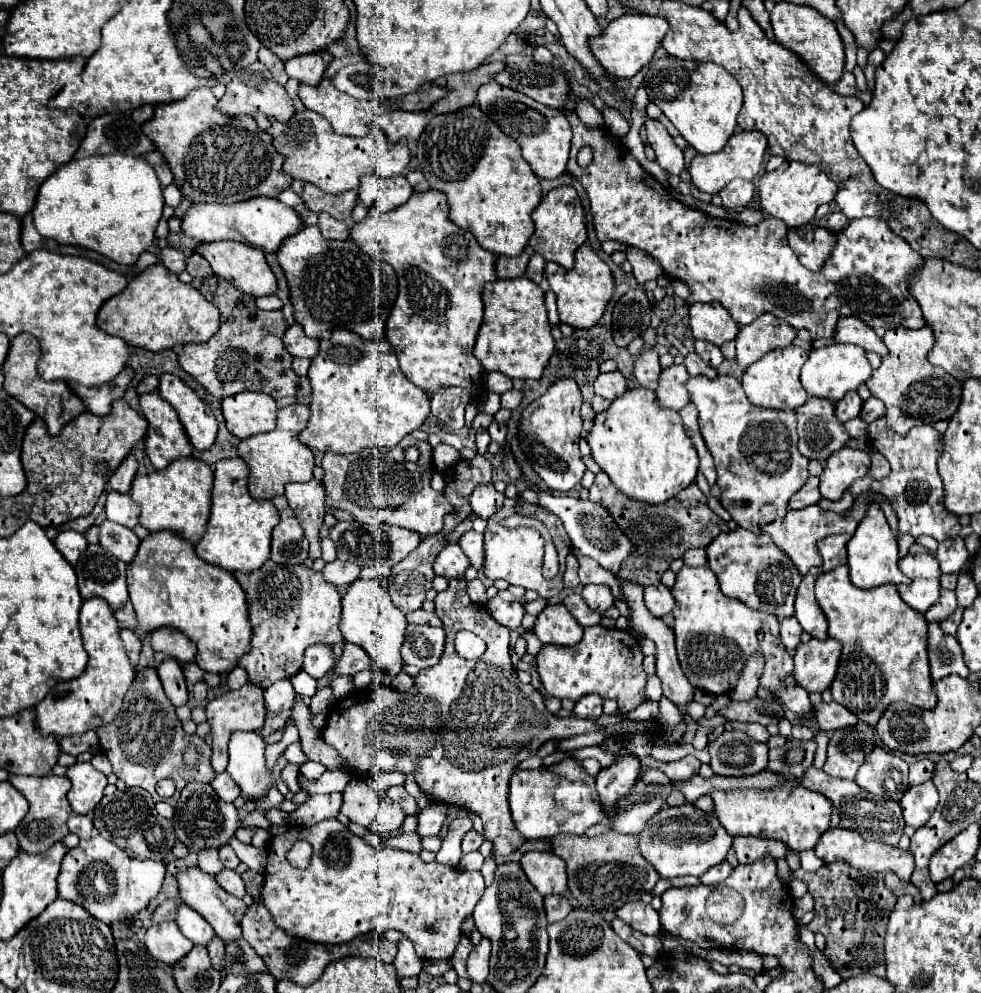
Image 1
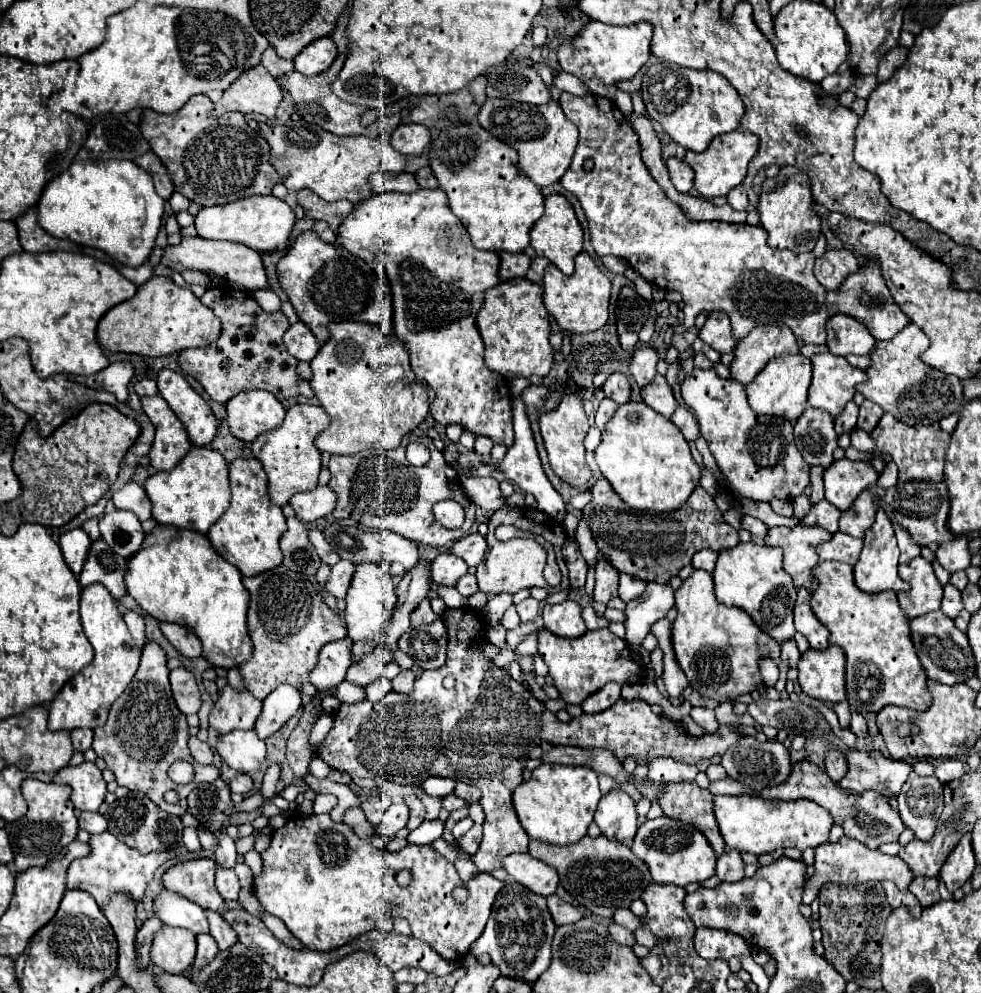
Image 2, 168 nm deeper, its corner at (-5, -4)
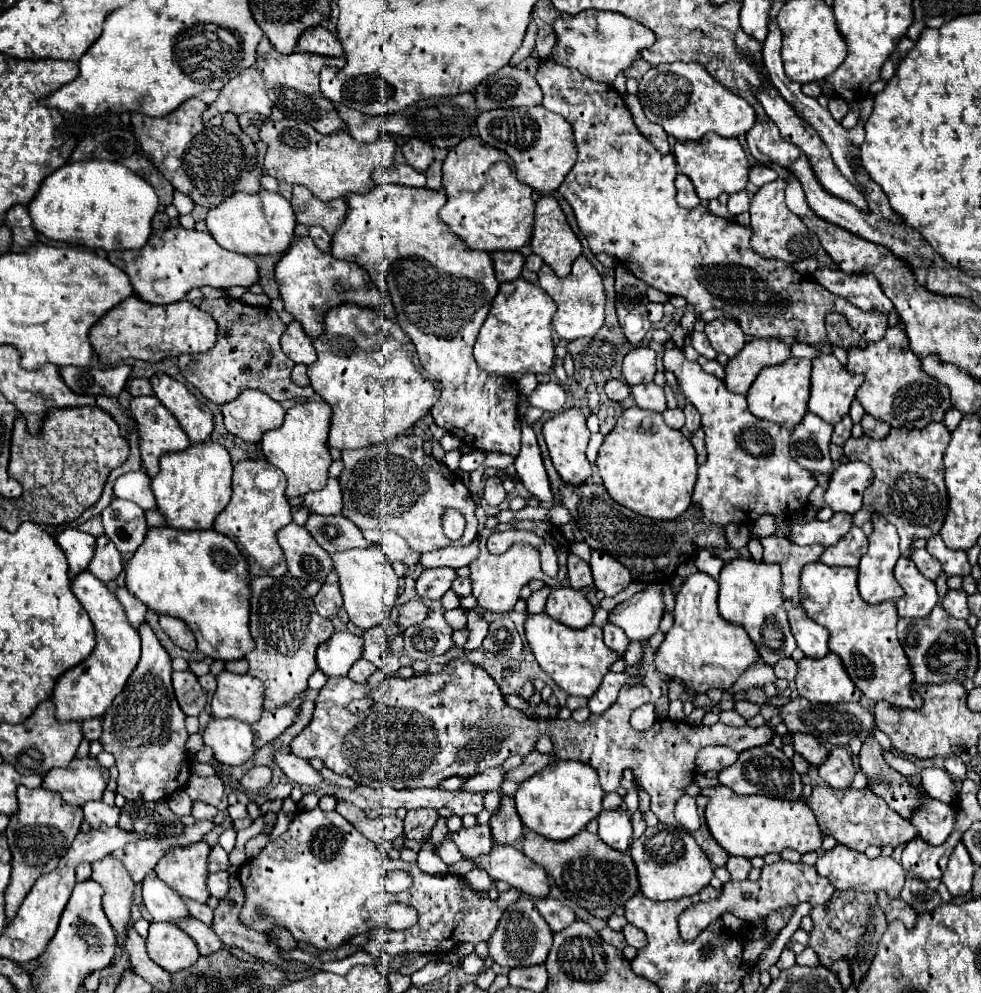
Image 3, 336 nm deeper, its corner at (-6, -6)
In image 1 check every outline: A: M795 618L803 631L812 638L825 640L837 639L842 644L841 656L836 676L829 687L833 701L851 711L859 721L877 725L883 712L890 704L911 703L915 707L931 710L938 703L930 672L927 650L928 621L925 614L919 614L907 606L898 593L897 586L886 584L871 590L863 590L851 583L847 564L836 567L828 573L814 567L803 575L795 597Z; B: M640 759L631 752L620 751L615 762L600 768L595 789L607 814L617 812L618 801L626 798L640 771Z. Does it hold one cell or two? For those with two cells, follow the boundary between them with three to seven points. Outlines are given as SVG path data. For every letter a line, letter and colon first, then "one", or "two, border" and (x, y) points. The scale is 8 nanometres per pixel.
A: two, border (821, 572), (815, 579), (814, 595), (827, 622), (827, 635), (829, 637)
B: one

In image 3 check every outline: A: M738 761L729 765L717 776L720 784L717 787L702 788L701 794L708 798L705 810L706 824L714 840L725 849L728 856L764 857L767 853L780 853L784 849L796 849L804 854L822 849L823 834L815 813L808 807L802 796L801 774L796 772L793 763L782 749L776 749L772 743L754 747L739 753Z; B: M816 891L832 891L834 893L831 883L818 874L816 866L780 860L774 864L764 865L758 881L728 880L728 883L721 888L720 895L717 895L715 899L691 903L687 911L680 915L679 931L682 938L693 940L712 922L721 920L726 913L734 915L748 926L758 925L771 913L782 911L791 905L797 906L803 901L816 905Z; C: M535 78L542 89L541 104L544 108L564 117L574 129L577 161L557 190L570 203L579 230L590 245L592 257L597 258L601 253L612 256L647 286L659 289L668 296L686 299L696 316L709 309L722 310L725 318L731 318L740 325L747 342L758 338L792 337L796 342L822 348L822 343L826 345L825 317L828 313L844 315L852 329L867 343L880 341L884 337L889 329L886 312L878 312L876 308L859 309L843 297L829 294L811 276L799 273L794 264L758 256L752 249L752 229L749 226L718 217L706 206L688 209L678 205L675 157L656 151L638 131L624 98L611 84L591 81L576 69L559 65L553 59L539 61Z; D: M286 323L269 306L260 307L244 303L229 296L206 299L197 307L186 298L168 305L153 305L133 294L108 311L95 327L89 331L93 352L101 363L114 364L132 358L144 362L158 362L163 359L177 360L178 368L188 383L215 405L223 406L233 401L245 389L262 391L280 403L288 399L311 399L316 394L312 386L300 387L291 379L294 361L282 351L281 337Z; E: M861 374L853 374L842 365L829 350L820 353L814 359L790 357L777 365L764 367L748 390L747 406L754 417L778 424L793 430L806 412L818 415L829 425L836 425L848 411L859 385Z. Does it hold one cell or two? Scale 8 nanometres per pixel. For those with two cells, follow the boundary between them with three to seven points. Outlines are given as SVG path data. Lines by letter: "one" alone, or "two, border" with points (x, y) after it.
A: two, border (721, 785), (724, 784), (741, 795), (764, 794), (789, 800), (800, 799)
B: one
C: one
D: two, border (198, 307), (205, 311), (217, 324), (215, 343), (204, 352), (185, 353), (176, 359)
E: two, border (811, 360), (809, 396), (806, 404), (807, 411)

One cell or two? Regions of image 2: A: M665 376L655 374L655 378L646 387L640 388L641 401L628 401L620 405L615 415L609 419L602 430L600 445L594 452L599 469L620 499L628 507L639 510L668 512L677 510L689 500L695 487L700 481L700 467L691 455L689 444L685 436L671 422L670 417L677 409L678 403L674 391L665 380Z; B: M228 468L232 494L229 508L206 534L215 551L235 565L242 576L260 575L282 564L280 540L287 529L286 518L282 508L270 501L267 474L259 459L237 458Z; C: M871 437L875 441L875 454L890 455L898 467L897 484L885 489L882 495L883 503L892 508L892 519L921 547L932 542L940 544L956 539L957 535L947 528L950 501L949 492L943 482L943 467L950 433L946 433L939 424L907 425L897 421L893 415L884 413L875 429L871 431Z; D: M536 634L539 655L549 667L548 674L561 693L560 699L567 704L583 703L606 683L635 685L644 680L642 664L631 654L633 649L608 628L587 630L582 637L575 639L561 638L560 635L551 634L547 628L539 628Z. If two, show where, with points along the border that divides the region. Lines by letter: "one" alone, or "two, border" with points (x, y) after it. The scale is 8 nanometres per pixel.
A: two, border (642, 399), (648, 406), (669, 418)
B: one
C: one
D: one

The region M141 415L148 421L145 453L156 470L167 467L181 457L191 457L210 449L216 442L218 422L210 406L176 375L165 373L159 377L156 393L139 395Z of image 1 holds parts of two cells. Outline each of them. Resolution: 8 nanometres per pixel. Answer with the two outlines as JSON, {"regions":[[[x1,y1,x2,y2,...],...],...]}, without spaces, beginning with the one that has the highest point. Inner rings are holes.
{"regions":[[[165,373,159,377,158,394,174,409,196,453,210,449,216,442,218,422,210,406,176,375]],[[158,392,139,395,141,415,148,421,145,453,156,470,181,457,195,455,176,410]]]}

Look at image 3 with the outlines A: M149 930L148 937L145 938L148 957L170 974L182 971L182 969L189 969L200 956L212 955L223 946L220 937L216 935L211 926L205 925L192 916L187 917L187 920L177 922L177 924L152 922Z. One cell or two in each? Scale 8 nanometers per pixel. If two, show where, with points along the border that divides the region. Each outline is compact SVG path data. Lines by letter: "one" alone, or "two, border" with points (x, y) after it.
A: two, border (176, 926), (179, 926), (195, 942), (197, 951), (201, 955)

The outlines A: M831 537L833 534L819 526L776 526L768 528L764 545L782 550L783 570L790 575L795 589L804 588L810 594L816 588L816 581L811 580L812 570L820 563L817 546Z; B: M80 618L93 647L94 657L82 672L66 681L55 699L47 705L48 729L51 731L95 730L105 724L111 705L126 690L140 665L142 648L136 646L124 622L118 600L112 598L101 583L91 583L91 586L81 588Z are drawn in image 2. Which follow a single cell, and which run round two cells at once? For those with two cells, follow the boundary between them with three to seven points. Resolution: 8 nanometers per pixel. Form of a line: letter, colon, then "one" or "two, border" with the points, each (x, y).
A: one
B: one

